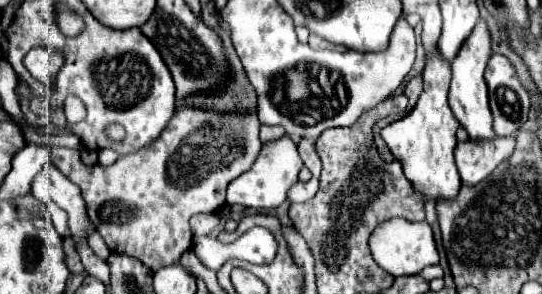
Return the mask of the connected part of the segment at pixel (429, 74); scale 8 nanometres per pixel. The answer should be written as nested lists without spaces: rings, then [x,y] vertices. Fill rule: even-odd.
[[[439,48],[425,60],[423,68],[423,92],[415,104],[415,108],[401,120],[395,120],[379,130],[379,136],[391,150],[391,154],[403,164],[405,176],[415,184],[419,192],[423,192],[423,198],[455,198],[455,194],[461,188],[459,172],[455,166],[453,150],[455,150],[455,132],[459,128],[459,122],[455,120],[449,102],[449,80],[451,80],[451,66],[443,56],[439,56]]]

